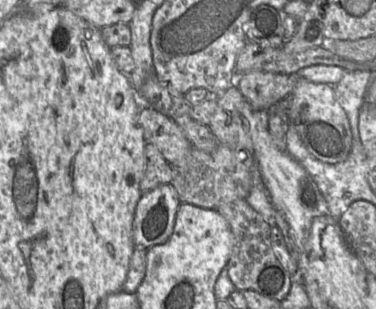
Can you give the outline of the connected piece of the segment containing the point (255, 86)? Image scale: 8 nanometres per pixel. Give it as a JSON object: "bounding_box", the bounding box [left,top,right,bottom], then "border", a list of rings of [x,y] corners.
{"bounding_box":[236,71,295,110],"border":[[[249,71],[236,80],[236,86],[254,110],[267,110],[287,98],[294,84],[295,75],[267,71]]]}

